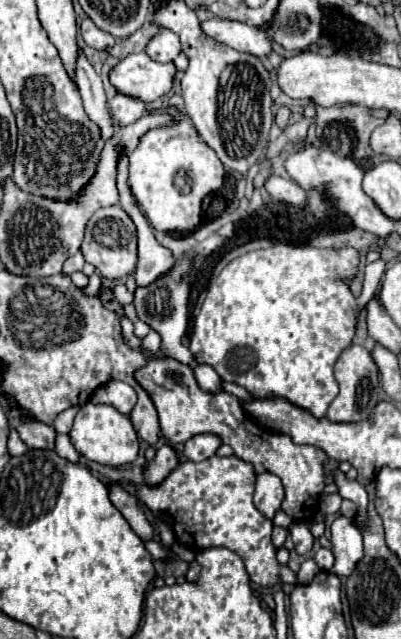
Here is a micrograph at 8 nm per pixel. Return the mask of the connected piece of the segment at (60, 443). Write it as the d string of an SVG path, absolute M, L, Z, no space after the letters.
M57 435L57 439L55 439L55 453L59 455L59 457L63 457L63 459L69 459L69 461L77 461L77 451L75 451L75 447L71 445L71 441L69 441L69 437L67 435Z

